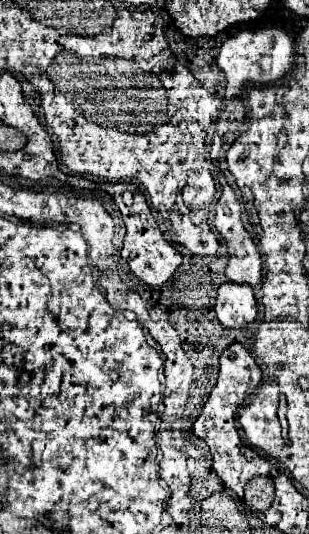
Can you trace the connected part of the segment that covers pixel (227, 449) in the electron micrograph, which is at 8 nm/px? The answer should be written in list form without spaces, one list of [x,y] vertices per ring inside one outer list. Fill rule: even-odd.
[[[223,377],[221,381],[217,379],[215,385],[219,387],[219,395],[223,395],[223,397],[211,397],[213,391],[215,391],[215,387],[211,389],[205,407],[201,409],[199,417],[197,417],[195,423],[193,423],[193,433],[209,445],[209,449],[211,449],[211,453],[213,453],[213,469],[215,469],[215,473],[223,479],[223,483],[225,483],[229,489],[233,489],[233,491],[241,497],[241,495],[243,495],[243,485],[245,485],[251,477],[255,477],[255,475],[269,475],[269,471],[271,471],[271,461],[265,459],[265,457],[261,457],[261,455],[259,455],[255,449],[251,449],[249,445],[245,445],[245,443],[241,441],[239,433],[237,433],[237,427],[235,427],[235,415],[237,415],[235,411],[237,411],[237,407],[239,407],[239,405],[237,405],[237,391],[239,391],[239,389],[237,389],[237,377],[235,377],[235,379],[233,379],[233,377]],[[217,401],[219,401],[219,405],[221,405],[221,403],[223,403],[223,405],[233,403],[233,407],[219,407]]]

